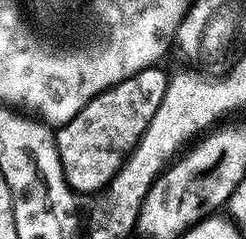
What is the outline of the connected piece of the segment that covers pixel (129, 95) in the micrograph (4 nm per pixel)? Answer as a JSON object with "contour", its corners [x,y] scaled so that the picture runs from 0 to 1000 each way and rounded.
{"contour":[[[610,272],[480,356],[431,372],[382,423],[366,423],[280,515],[224,536],[236,657],[252,674],[252,724],[297,799],[402,808],[488,715],[553,594],[593,556],[610,490],[642,473],[659,406],[675,406],[687,301],[646,297],[646,276]]]}

